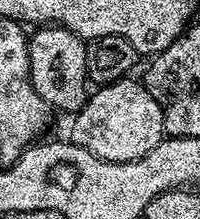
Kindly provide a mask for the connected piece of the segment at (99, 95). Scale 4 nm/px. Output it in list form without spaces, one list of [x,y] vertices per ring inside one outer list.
[[[126,77],[98,86],[90,94],[81,111],[72,116],[73,128],[70,129],[68,138],[83,149],[90,151],[95,157],[112,163],[126,163],[135,161],[161,140],[166,138],[163,109],[155,97],[151,97],[144,82]]]

